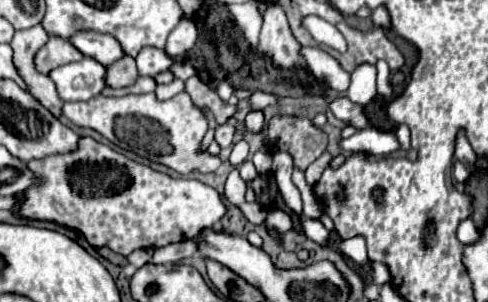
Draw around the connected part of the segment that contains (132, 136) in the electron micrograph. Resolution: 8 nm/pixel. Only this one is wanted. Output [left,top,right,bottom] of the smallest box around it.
[62,93,220,173]

